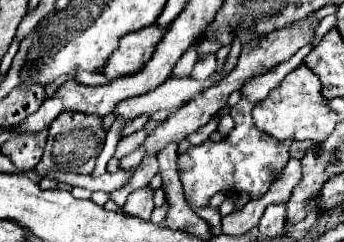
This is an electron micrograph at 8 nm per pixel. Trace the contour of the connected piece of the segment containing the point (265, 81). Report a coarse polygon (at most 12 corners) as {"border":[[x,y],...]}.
{"border":[[313,44],[271,72],[251,78],[241,88],[253,104],[261,102],[291,70],[303,62]]}

